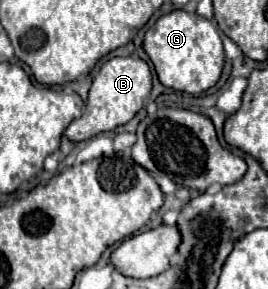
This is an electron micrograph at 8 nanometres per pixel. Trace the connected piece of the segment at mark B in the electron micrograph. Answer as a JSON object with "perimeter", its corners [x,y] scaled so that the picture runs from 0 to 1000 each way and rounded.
{"perimeter":[[[470,194],[470,201],[396,208],[381,221],[366,263],[343,284],[313,394],[299,408],[284,408],[276,422],[261,422],[261,436],[246,443],[239,464],[269,491],[313,491],[373,457],[403,457],[440,436],[463,436],[537,367],[545,339],[560,332],[560,311],[567,311],[567,249],[560,249],[560,228],[530,201]]]}

